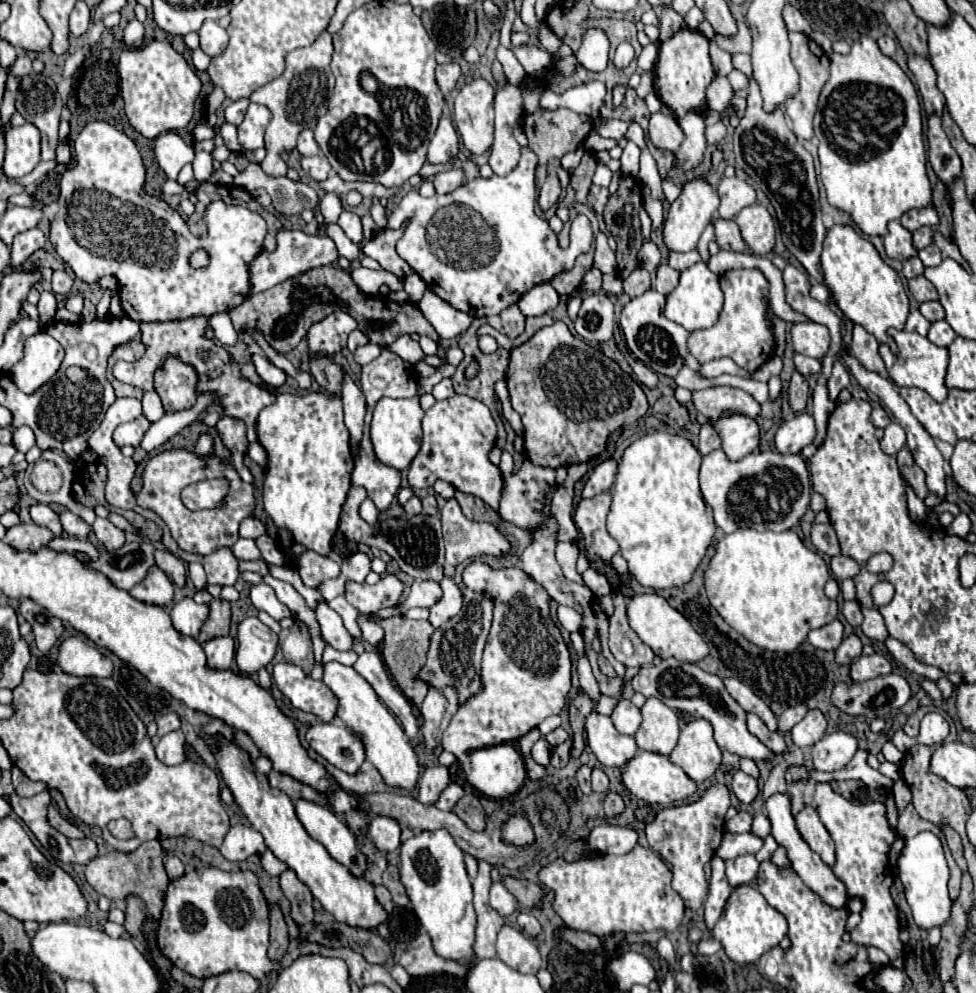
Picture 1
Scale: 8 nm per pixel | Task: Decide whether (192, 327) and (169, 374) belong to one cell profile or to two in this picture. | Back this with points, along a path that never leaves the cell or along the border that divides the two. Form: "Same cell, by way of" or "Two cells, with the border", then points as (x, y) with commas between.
Two cells, with the border (155, 388), (156, 369), (160, 369), (164, 365), (164, 361), (168, 360), (168, 357), (178, 357), (179, 360), (186, 362), (194, 369)

